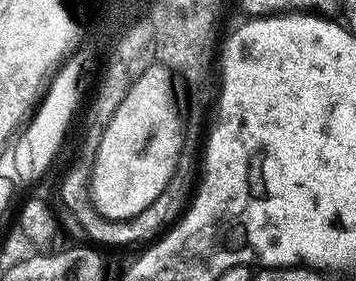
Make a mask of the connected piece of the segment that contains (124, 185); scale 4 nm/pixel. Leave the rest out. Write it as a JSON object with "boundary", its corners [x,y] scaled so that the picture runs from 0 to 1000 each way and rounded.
{"boundary":[[[419,249],[396,292],[376,306],[371,331],[354,320],[334,384],[323,384],[323,399],[301,420],[295,441],[295,456],[281,466],[287,512],[267,555],[256,637],[261,737],[295,776],[357,783],[368,769],[390,769],[390,754],[413,740],[413,726],[435,726],[435,712],[447,712],[447,683],[469,669],[503,584],[514,502],[514,399],[494,395],[486,381],[475,267],[463,249]]]}

